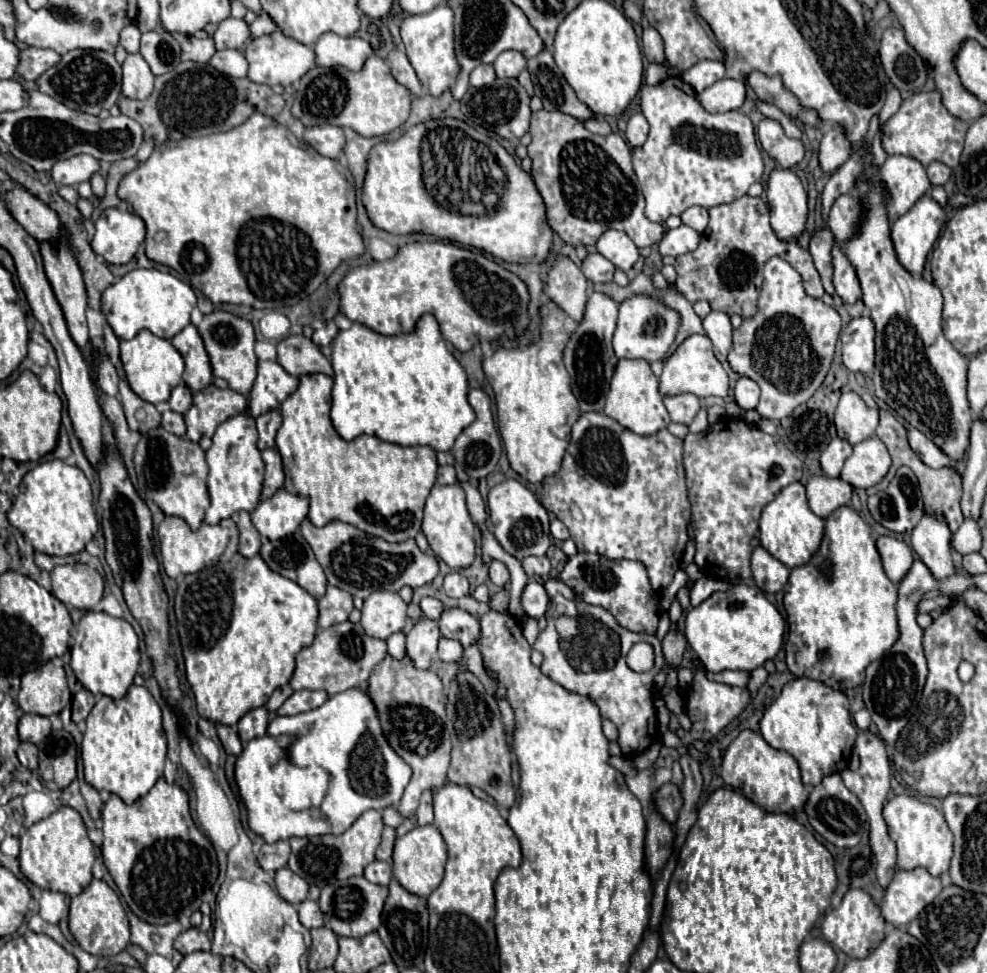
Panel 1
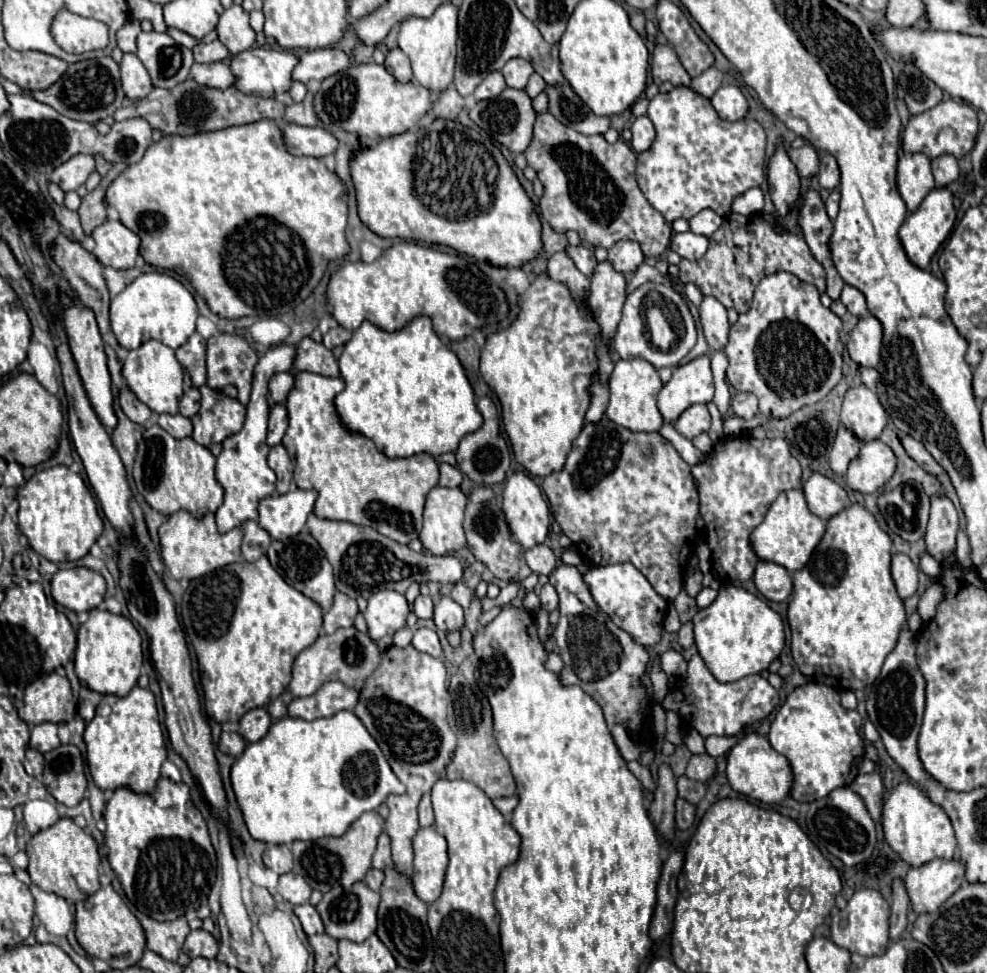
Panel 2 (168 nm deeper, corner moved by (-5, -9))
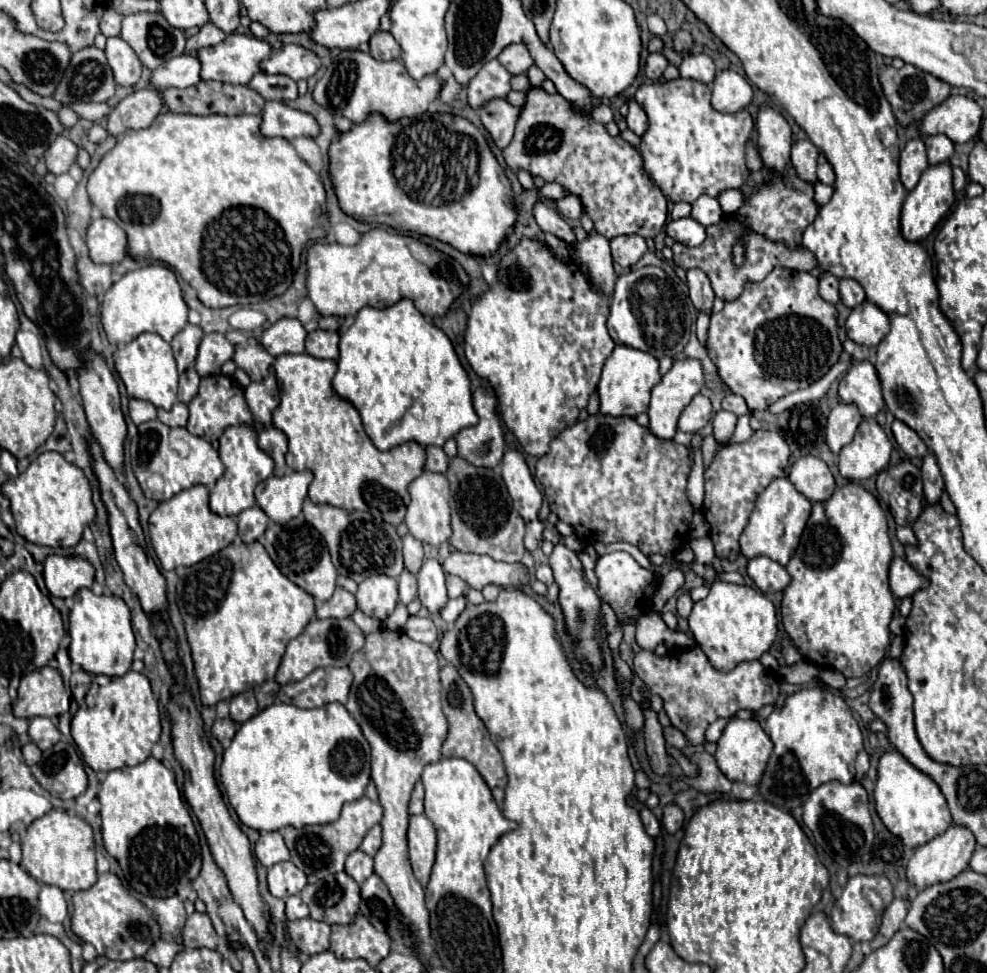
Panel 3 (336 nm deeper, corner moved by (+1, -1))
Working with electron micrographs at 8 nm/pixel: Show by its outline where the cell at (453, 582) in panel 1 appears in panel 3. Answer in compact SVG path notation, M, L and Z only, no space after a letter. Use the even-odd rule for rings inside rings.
M447 575L447 595L449 597L461 597L467 589L467 583L461 577L455 575Z

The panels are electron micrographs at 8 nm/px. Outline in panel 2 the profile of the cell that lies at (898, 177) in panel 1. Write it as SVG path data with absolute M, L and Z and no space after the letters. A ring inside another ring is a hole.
M923 153L901 155L897 163L897 189L909 209L917 211L919 203L935 189L929 159Z

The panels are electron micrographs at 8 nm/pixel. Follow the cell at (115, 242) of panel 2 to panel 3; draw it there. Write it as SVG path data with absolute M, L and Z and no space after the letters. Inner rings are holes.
M99 217L87 229L87 247L93 263L119 263L127 255L127 235L111 219Z

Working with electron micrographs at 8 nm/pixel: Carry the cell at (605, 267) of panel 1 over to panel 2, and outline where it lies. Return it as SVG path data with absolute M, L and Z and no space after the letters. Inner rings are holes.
M585 245L569 247L569 249L567 249L567 255L575 261L577 269L579 269L583 275L591 277L591 271L595 271L597 261L595 261L595 255L593 255L593 251L591 251L589 247L585 247Z

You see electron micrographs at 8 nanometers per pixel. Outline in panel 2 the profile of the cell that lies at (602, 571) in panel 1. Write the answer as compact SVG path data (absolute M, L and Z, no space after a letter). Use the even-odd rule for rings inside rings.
M631 563L591 567L583 575L583 581L587 583L599 609L605 611L617 627L627 631L635 643L651 647L661 641L663 621L667 615L667 601L653 591L649 579L637 567L633 567Z

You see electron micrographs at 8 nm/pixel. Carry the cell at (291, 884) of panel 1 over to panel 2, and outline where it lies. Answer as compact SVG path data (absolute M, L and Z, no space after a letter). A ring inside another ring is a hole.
M285 873L279 877L277 893L291 905L301 905L309 901L311 887L305 883L305 879L297 873Z

